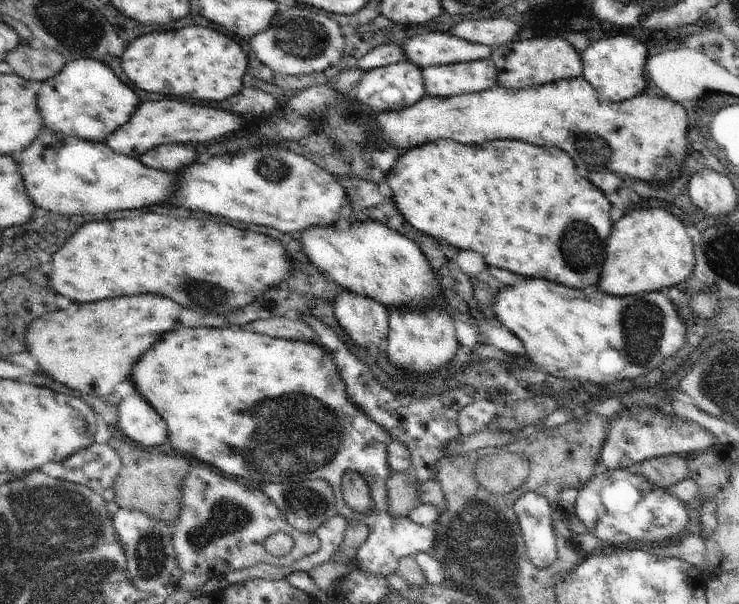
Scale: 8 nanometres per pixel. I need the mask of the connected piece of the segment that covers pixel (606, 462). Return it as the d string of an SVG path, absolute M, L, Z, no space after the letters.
M632 407L614 419L611 426L612 430L607 434L598 460L607 470L627 469L646 459L665 455L679 455L684 452L699 454L716 444L720 445L718 438L713 434L696 432L683 418L675 414L661 415L653 408Z

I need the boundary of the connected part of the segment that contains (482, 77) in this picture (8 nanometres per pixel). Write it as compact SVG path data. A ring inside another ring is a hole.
M490 59L432 65L421 69L425 94L430 97L453 97L456 95L484 92L498 86L499 69Z

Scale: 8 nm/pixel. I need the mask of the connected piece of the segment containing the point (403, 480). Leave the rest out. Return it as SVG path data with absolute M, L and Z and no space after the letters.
M412 471L392 475L387 480L387 511L395 519L408 516L421 502L417 492L420 481Z

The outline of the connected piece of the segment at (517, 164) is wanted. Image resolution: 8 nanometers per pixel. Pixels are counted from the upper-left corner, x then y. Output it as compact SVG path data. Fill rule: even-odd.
M438 139L438 142L434 141L421 147L411 148L400 155L387 176L387 183L393 192L393 202L410 225L423 233L430 234L432 238L442 238L442 240L450 242L452 246L456 246L460 250L470 248L470 250L478 252L490 266L506 268L506 270L525 278L546 279L577 289L594 288L600 278L608 237L613 227L611 221L613 206L610 205L610 197L606 196L597 186L594 186L590 180L582 178L576 172L572 158L557 146L538 148L534 144L518 142L518 140L494 140L494 142L484 142L484 144L478 144L478 146L464 146L464 144L458 144L458 142L452 142L452 140Z

